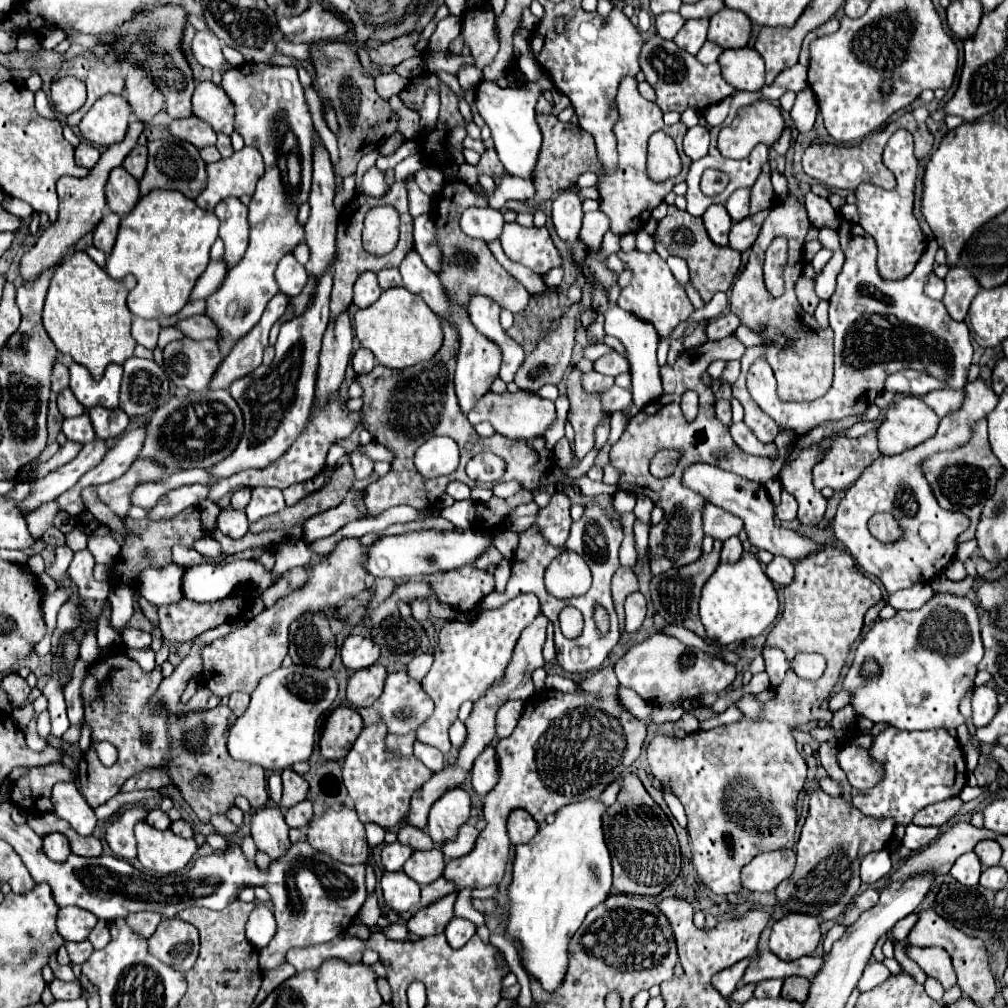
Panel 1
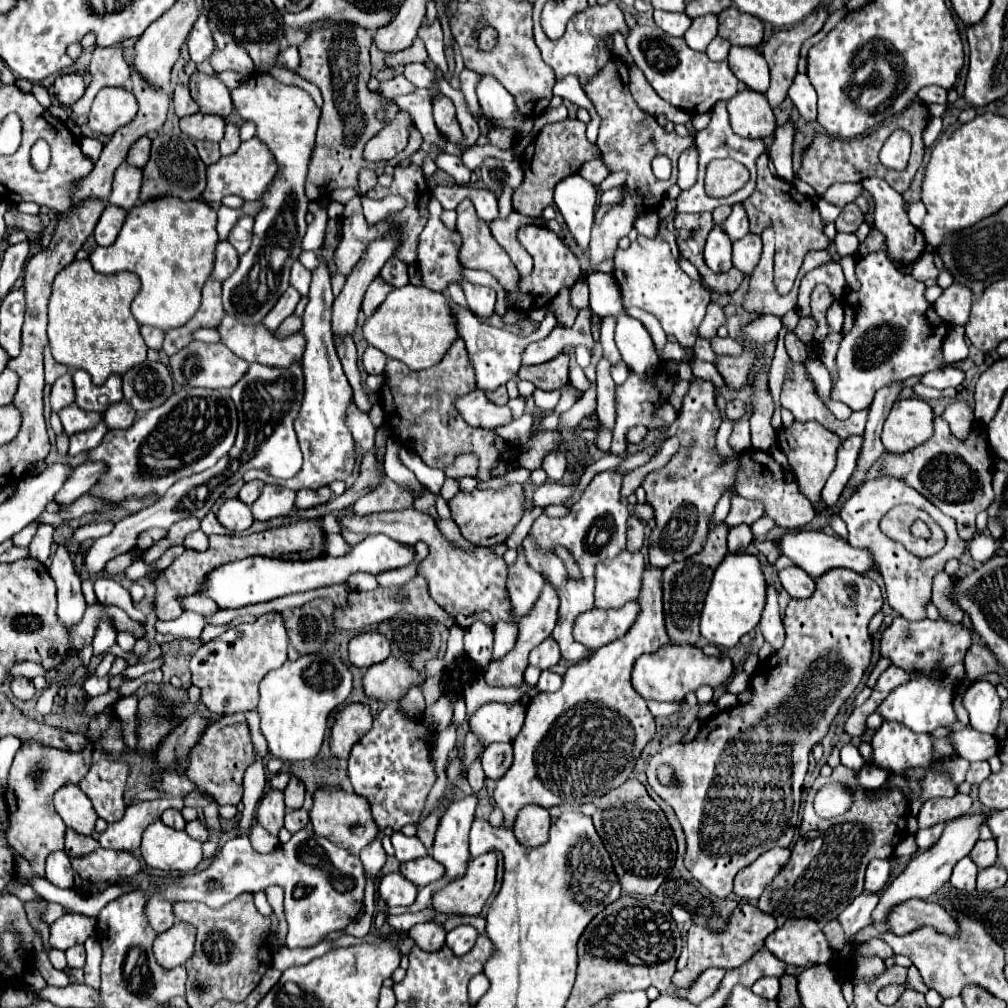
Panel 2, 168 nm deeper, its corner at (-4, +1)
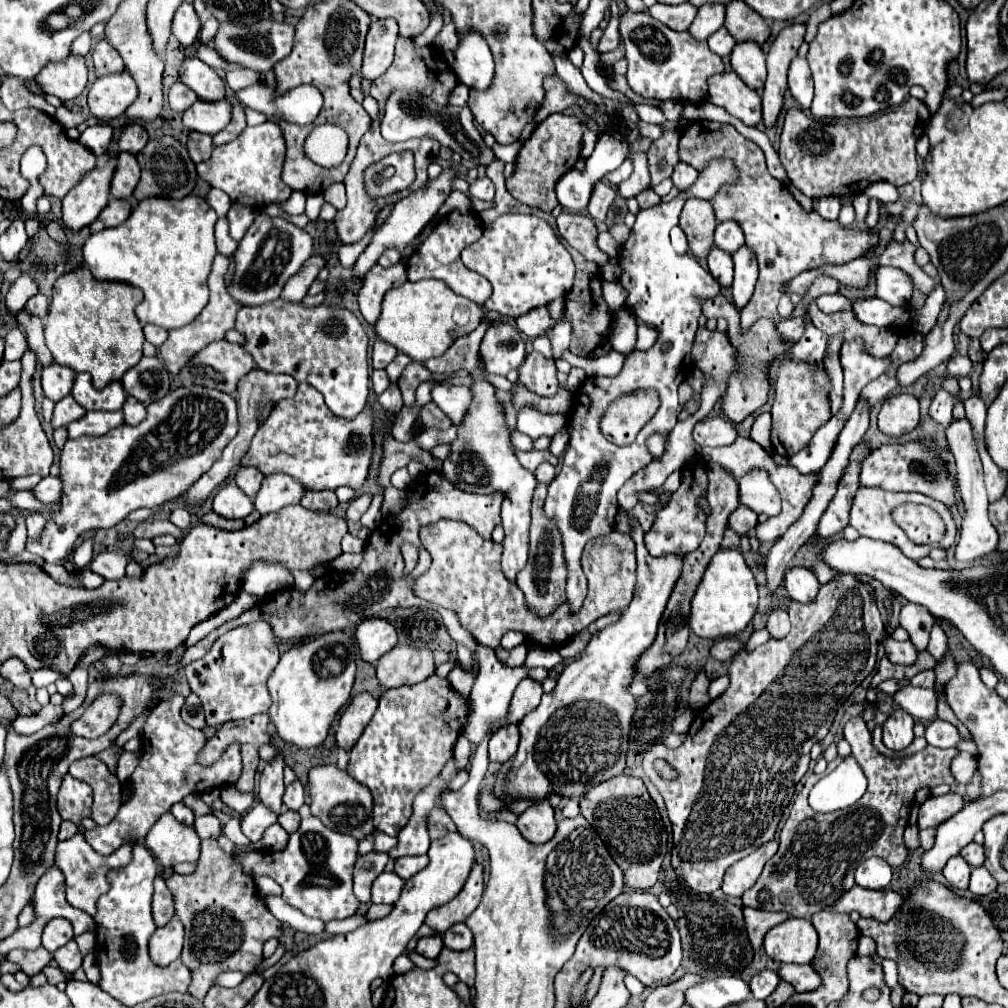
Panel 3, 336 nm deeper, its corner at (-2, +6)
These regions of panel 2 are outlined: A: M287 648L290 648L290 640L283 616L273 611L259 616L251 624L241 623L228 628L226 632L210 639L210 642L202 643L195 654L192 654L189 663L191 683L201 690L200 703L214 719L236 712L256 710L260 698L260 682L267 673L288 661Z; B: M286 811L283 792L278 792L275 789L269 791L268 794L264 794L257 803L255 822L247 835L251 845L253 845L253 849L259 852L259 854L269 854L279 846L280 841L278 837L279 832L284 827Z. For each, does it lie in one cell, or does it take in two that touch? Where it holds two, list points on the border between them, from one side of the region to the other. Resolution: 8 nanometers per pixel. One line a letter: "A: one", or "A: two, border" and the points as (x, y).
A: one
B: two, border (254, 822), (266, 829), (277, 837)

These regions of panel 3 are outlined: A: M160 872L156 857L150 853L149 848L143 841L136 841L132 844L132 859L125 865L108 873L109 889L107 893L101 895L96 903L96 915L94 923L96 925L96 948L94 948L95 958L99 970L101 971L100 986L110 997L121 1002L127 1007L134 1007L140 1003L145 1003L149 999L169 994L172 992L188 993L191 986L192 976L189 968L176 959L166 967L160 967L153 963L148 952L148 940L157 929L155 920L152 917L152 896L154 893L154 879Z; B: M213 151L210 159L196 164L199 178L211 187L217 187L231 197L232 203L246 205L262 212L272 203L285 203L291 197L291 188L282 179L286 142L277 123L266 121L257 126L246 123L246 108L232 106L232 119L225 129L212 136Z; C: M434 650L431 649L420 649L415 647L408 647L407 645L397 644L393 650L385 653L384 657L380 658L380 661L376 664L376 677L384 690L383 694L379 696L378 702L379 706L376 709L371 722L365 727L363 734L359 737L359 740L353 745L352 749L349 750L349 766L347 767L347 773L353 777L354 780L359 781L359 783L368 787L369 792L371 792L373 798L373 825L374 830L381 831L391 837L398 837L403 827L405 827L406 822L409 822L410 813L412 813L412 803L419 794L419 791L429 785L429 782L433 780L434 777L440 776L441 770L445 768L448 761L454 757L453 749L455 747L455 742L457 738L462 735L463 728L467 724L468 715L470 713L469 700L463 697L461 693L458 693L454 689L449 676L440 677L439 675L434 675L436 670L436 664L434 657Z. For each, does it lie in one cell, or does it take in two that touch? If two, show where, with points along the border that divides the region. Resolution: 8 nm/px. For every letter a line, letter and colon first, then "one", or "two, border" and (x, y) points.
A: one
B: two, border (248, 126), (233, 140), (214, 146)
C: two, border (433, 675), (415, 684), (387, 687), (384, 690)

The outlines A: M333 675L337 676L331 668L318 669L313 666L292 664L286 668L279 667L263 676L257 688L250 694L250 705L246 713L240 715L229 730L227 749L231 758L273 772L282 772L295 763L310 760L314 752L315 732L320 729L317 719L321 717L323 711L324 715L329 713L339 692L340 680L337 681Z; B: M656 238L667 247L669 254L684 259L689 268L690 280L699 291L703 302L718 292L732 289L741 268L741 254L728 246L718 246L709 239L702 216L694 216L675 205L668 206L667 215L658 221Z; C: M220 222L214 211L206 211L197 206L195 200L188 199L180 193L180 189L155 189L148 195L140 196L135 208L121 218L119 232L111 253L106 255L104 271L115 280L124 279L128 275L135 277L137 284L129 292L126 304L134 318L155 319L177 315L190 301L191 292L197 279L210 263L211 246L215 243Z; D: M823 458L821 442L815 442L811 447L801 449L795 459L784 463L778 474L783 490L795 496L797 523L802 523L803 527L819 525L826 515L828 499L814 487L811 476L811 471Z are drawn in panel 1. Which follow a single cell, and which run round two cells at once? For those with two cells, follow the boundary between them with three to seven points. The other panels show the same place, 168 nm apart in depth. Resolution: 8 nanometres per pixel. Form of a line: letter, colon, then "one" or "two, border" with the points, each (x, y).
A: one
B: one
C: one
D: one

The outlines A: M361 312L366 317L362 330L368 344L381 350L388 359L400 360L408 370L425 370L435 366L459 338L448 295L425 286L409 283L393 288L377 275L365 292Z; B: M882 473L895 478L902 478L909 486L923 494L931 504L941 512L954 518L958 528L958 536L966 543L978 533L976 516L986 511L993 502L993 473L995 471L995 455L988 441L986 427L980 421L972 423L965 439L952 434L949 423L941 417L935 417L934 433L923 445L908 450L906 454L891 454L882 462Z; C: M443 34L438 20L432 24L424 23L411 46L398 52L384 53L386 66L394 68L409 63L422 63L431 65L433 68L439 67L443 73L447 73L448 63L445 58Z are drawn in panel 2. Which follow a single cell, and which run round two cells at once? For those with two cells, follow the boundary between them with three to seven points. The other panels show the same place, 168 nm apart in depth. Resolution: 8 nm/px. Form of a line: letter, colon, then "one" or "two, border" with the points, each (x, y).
A: two, border (393, 288), (383, 301), (366, 317)
B: one
C: two, border (417, 35), (422, 39), (426, 47), (431, 64)

